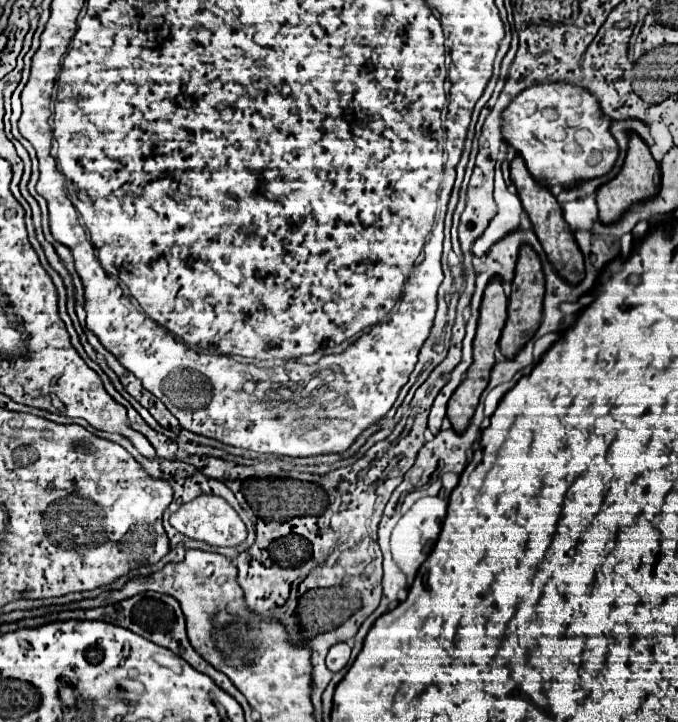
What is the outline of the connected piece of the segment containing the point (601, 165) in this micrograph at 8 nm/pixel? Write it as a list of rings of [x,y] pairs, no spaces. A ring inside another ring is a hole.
[[[536,85],[516,95],[502,111],[502,135],[524,159],[530,175],[548,189],[572,189],[582,181],[602,177],[612,171],[620,153],[598,99],[582,89],[574,93],[570,85]]]

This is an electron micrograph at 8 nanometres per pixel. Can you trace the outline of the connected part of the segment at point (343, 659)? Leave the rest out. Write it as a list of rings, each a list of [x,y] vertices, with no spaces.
[[[336,643],[334,647],[330,647],[328,651],[328,657],[326,657],[326,667],[336,673],[340,671],[342,667],[348,665],[348,659],[350,659],[350,647],[346,643]]]

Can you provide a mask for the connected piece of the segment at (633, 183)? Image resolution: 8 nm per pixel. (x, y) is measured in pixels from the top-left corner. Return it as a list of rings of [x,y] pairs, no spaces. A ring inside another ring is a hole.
[[[630,135],[630,147],[626,153],[626,161],[618,177],[614,177],[610,183],[602,185],[596,193],[596,203],[600,211],[602,223],[616,223],[622,219],[622,215],[638,201],[648,201],[656,197],[660,191],[660,167],[656,167],[656,161],[648,149],[648,145],[638,137]],[[654,173],[656,173],[656,189],[654,189]]]

